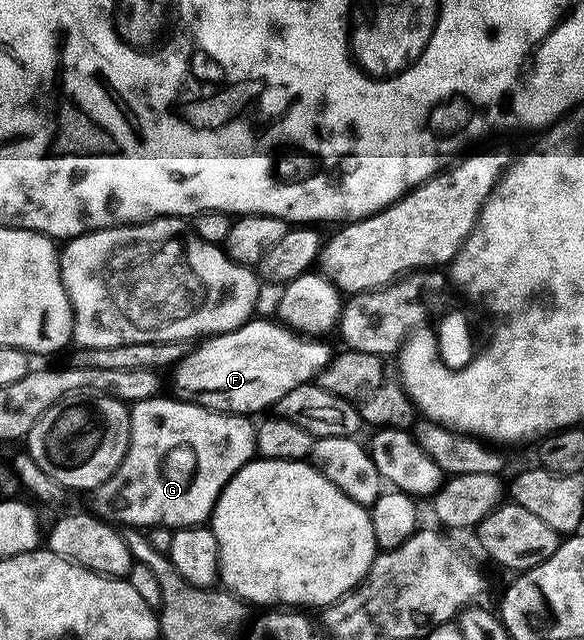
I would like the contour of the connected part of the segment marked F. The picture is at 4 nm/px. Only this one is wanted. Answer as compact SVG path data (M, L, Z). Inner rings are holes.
M252 318L235 331L224 331L202 342L205 344L196 346L178 363L178 398L200 403L210 411L255 417L258 411L274 408L293 389L310 384L323 372L333 358L330 345L323 342L327 341L304 337L282 322Z

